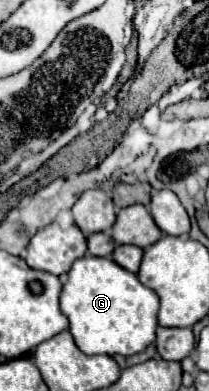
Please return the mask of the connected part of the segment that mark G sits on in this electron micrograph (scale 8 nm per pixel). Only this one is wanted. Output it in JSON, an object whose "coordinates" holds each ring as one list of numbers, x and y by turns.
{"coordinates":[[87,254,75,260,61,292,61,310,71,322,69,332,75,344,85,354,131,356,155,342,159,296,113,258]]}

